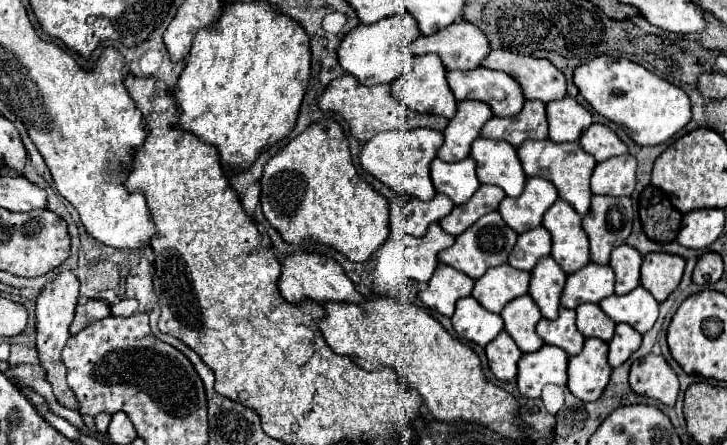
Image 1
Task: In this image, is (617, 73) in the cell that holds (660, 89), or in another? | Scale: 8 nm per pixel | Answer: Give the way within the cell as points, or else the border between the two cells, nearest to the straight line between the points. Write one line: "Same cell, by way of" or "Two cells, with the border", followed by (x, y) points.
Same cell, by way of (639, 73)

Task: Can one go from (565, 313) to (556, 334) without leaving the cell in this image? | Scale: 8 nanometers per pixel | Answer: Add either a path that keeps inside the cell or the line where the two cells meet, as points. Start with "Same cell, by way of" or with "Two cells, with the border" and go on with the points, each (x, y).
Same cell, by way of (557, 334)

